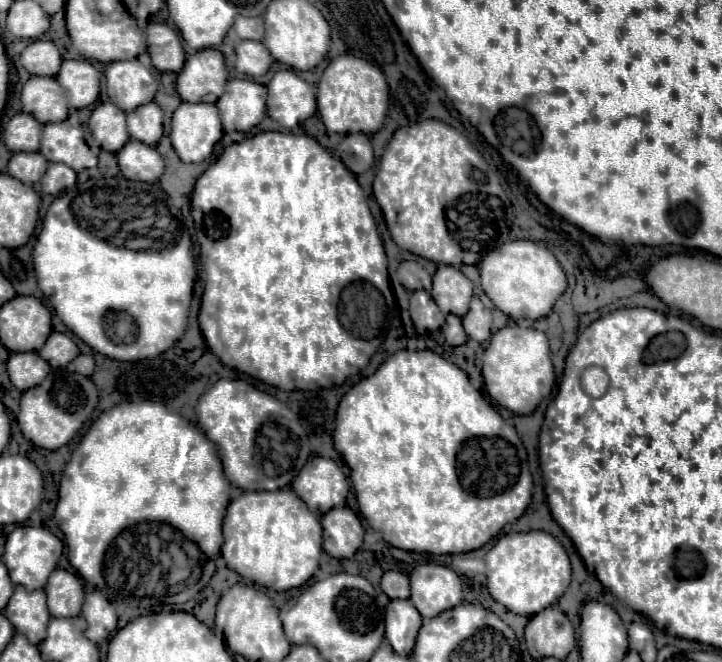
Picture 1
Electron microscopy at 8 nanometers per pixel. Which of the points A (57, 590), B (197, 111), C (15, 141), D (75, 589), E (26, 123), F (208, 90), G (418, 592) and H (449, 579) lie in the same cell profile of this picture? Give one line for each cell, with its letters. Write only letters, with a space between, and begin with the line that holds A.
A D
B
C E
F
G H

